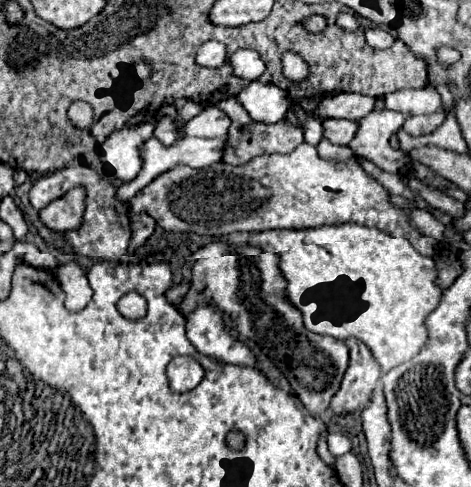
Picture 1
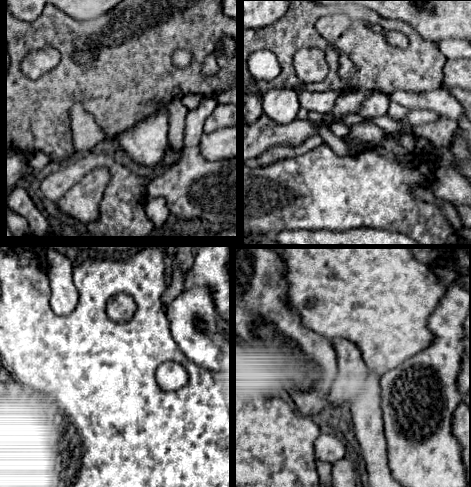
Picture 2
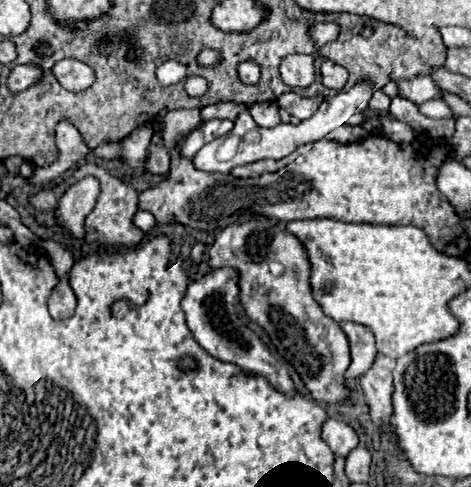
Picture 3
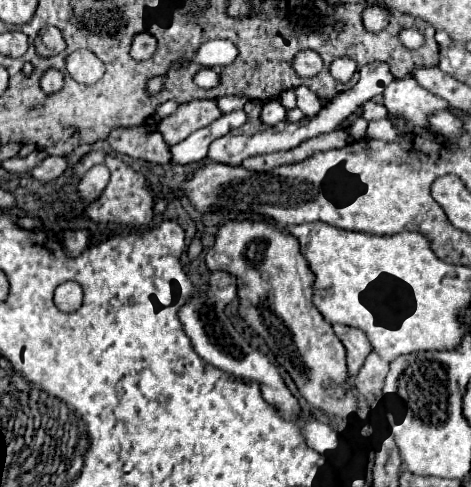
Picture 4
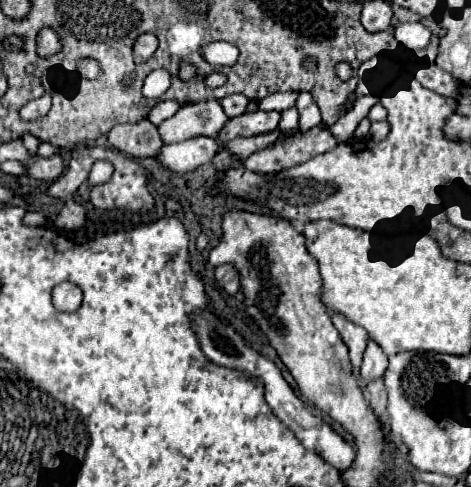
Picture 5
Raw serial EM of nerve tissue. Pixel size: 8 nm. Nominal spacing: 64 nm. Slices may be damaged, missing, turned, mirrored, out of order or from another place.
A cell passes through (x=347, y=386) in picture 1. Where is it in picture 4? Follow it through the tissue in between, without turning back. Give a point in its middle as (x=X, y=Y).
(x=358, y=348)

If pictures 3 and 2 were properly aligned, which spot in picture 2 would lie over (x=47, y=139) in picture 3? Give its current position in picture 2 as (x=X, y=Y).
(x=62, y=124)

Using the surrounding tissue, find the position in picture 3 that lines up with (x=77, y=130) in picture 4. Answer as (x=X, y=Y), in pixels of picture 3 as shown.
(x=69, y=137)

